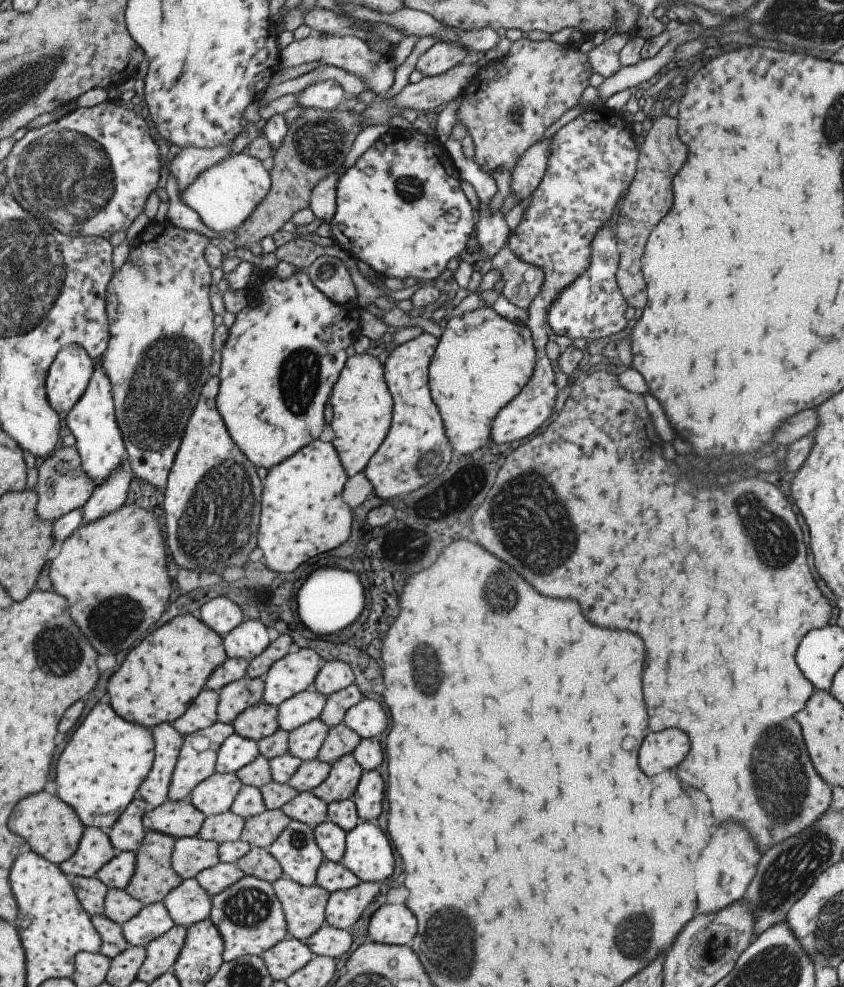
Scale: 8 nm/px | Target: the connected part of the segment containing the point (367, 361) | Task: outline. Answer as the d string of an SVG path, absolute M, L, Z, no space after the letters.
M368 352L347 357L330 392L329 428L333 430L334 436L330 443L349 478L365 468L369 457L377 450L389 428L392 400L384 381L382 364Z

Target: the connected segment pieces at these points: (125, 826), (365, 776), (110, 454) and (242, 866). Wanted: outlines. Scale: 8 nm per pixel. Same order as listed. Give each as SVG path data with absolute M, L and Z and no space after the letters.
M135 795L117 820L106 830L109 842L115 851L135 852L145 834L142 816L148 809L146 802Z
M374 769L363 772L348 799L356 806L361 822L377 818L383 802L383 780L379 773Z
M102 364L92 366L85 390L66 412L65 424L74 436L77 454L85 474L98 485L121 461L125 460L126 450L119 432L112 403L111 385Z
M261 847L250 848L241 858L235 862L237 868L244 875L253 875L262 881L272 883L275 879L283 876L277 861Z

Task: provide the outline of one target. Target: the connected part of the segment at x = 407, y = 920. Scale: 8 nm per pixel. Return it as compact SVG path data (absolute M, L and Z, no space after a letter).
M383 903L370 916L367 935L371 941L390 945L405 945L415 933L414 914L411 914L405 904Z

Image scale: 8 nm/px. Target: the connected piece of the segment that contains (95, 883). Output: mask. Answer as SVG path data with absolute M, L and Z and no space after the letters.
M72 877L69 879L71 888L89 917L101 915L104 909L104 898L107 887L93 877Z

